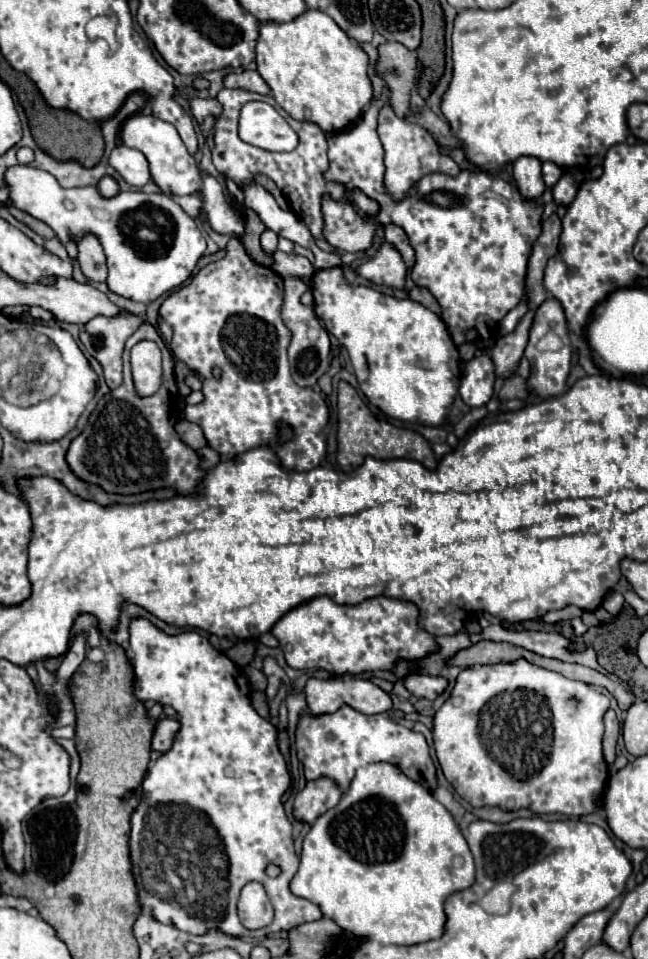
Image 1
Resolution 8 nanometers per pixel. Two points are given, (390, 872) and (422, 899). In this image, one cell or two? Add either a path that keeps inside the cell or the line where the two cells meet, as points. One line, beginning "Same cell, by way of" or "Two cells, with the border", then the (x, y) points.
Same cell, by way of (410, 883)

